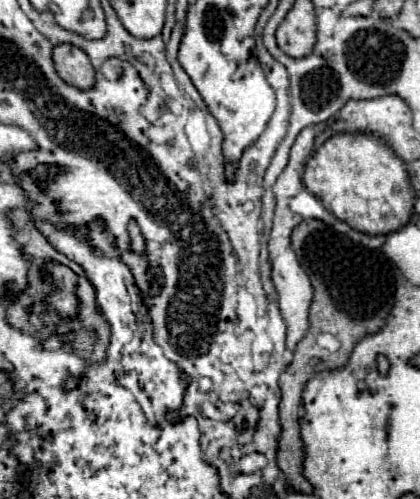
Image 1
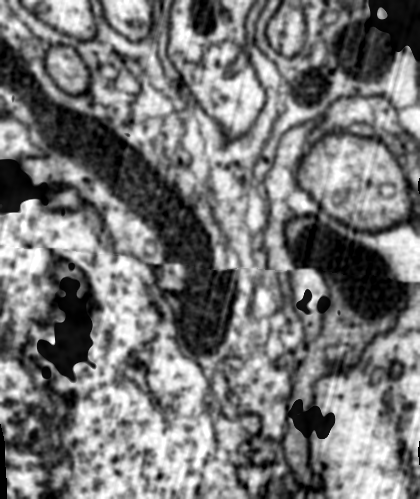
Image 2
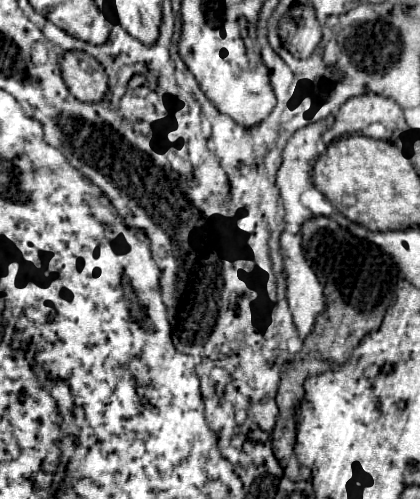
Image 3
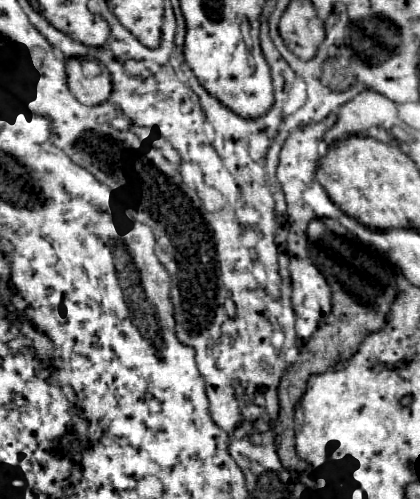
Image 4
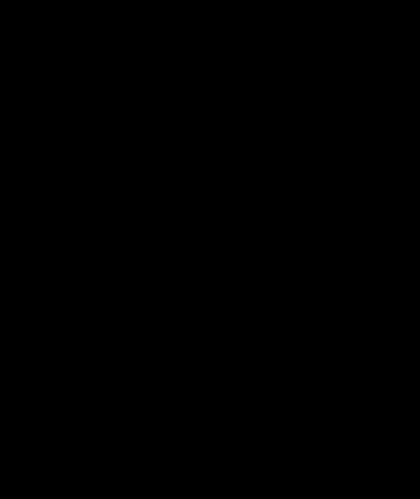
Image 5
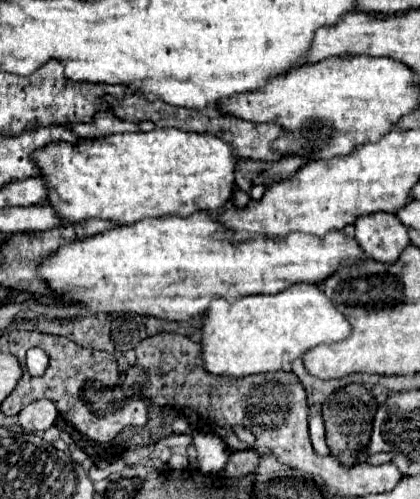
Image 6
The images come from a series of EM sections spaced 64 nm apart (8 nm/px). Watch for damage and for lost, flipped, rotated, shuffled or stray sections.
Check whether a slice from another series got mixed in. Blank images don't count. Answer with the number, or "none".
6

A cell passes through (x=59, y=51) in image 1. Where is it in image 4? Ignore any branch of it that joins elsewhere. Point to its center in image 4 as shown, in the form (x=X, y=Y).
(x=95, y=91)

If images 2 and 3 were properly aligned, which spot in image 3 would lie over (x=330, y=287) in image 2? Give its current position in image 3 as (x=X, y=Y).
(x=319, y=286)

